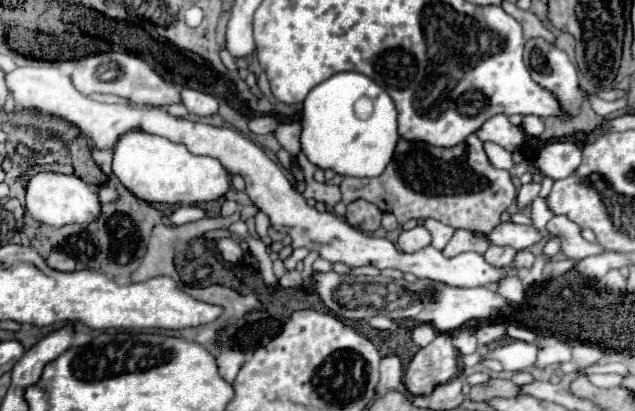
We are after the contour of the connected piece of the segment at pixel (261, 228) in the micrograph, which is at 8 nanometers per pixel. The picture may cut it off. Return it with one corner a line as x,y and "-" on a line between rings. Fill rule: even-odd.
257,213
255,215
255,221
257,221
257,233
259,233
259,237
267,243
267,245
271,245
271,241
269,241
269,237
267,237
267,229
269,229
269,217
265,215
265,213

